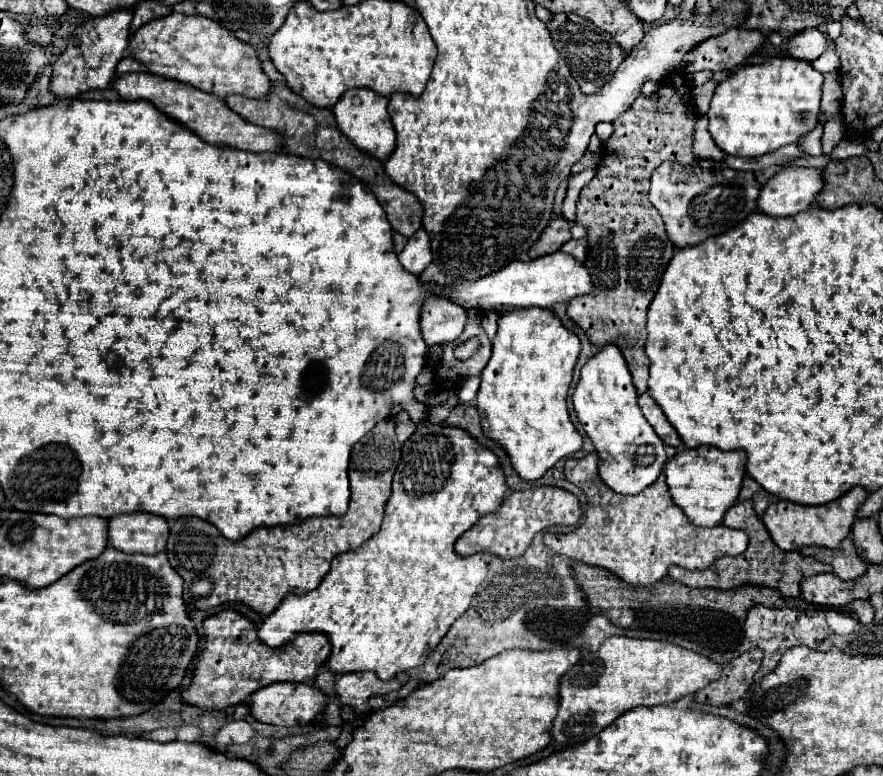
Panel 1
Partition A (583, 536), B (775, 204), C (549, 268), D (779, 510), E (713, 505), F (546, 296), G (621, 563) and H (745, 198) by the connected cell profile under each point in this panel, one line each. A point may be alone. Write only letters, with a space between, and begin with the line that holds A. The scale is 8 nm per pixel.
A G
B
C F
D
E
H

